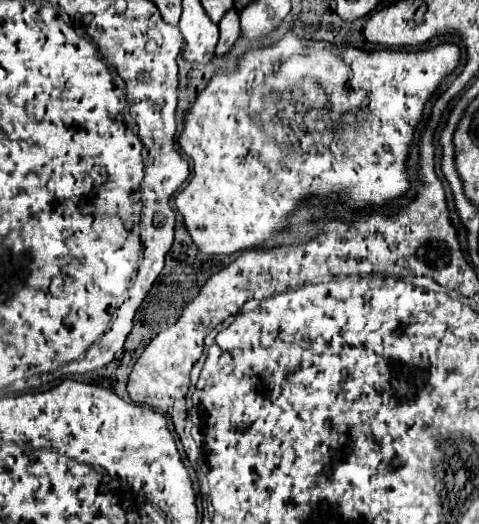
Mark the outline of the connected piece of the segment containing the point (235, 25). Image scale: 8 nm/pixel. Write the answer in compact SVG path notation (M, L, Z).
M234 7L228 9L218 27L220 27L220 41L216 45L216 55L224 55L240 35L240 11L236 11Z

